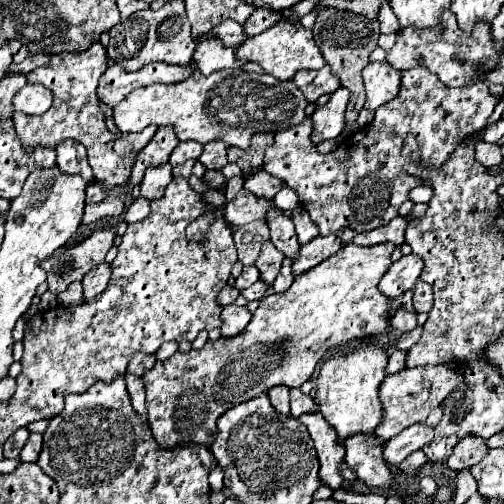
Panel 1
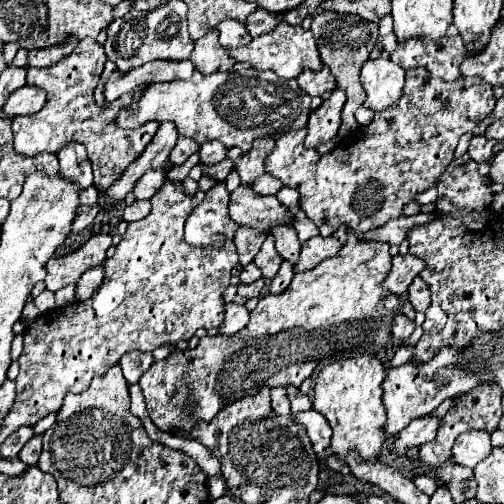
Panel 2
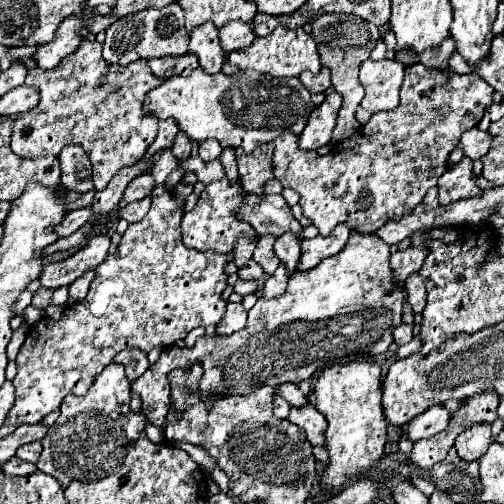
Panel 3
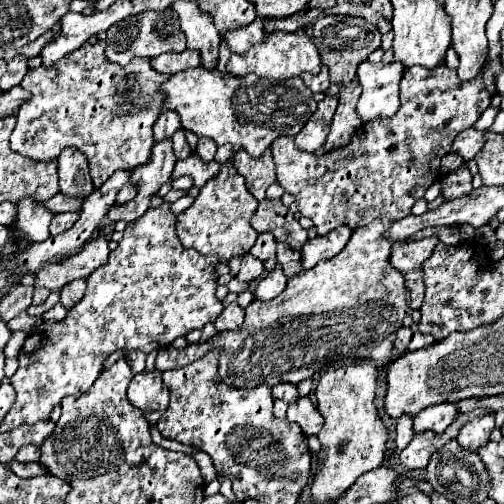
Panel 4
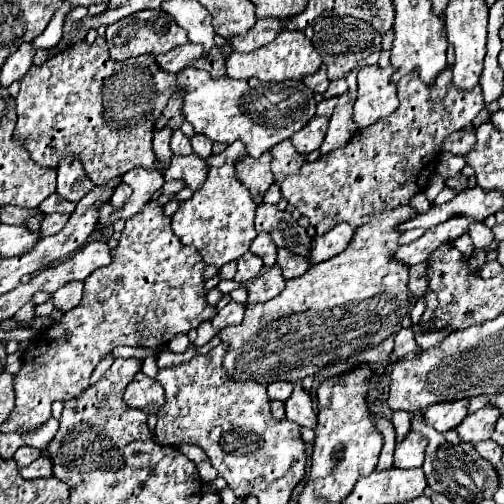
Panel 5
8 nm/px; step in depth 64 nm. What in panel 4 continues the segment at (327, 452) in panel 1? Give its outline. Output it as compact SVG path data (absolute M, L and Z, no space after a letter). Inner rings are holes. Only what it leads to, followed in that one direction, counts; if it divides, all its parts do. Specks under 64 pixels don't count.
M302 396L300 400L296 400L288 406L288 420L296 422L306 434L318 434L324 424L322 416L318 414L318 410L314 408L314 404L308 396Z

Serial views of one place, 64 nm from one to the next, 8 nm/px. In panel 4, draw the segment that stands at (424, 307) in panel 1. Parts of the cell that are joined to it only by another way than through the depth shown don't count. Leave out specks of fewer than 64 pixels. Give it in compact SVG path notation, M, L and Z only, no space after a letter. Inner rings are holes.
M422 268L412 270L406 274L406 288L410 292L410 306L416 310L422 306L424 300L424 280L422 280Z

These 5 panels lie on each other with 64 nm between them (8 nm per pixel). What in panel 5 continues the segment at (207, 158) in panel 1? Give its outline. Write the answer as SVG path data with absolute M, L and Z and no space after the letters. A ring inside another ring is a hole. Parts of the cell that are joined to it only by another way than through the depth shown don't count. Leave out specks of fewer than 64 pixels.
M194 134L194 136L190 138L190 142L192 142L192 150L194 150L196 156L200 156L200 158L208 158L208 156L212 154L212 140L208 140L206 136L202 136L202 134Z

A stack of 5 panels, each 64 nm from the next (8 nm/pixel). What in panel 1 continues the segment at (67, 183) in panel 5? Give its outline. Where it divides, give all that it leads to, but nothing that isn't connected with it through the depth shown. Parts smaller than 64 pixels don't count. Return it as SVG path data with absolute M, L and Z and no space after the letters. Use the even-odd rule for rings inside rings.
M66 140L56 148L56 164L64 174L78 174L92 182L92 168L86 160L86 148L76 140Z

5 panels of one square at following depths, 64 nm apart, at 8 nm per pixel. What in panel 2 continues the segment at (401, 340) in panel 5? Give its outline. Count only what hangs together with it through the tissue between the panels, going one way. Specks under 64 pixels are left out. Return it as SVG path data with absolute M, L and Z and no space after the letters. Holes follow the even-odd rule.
M400 312L400 314L394 318L394 326L392 326L392 334L394 334L394 338L400 340L400 342L406 342L406 340L410 338L412 330L414 330L414 322L408 320L408 318Z

